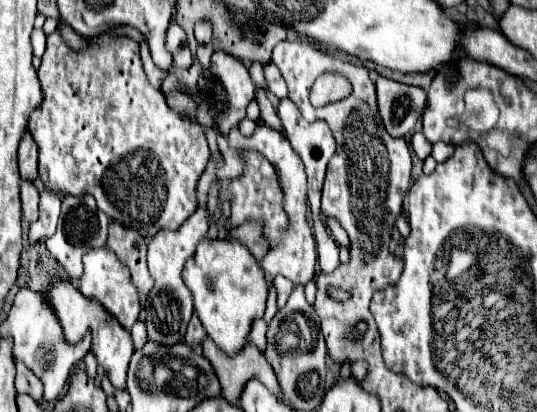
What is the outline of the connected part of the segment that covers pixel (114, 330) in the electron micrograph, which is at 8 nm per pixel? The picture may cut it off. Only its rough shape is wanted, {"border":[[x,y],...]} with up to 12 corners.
{"border":[[67,280],[47,290],[67,342],[89,326],[91,348],[117,390],[127,388],[131,334]]}

